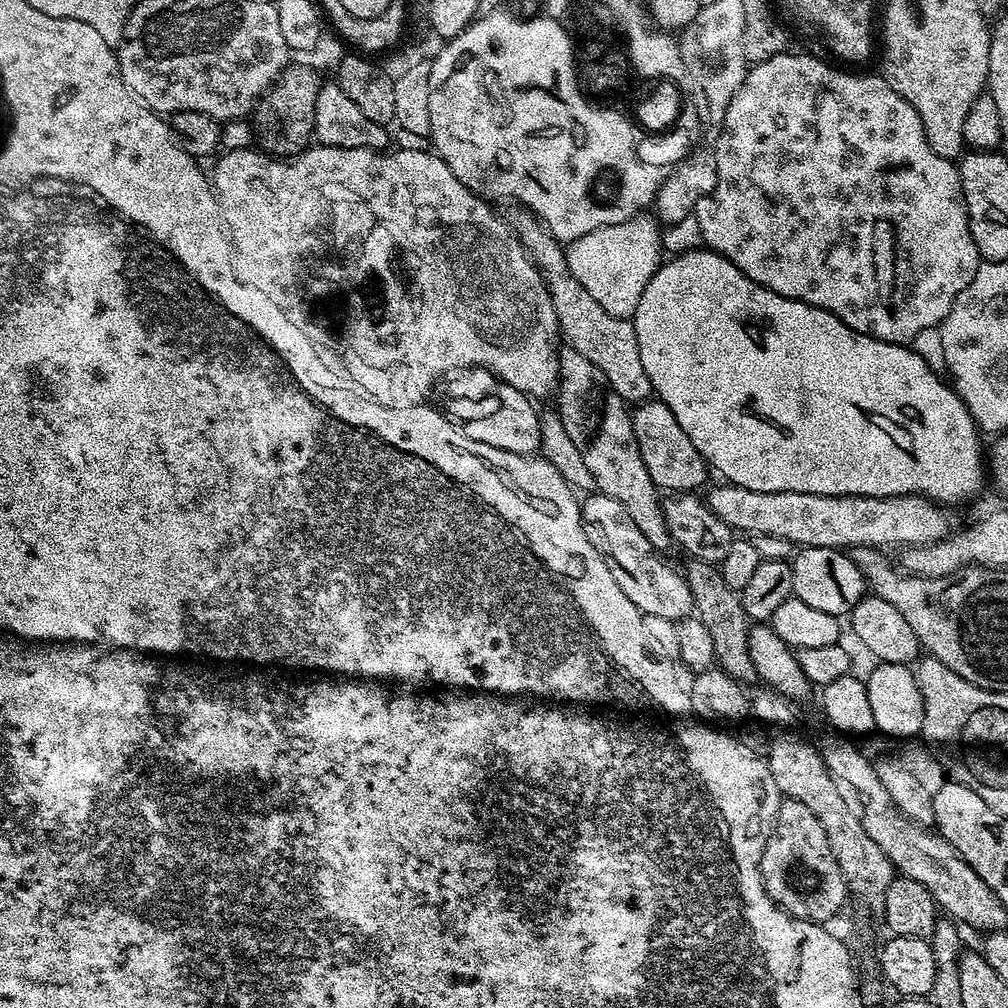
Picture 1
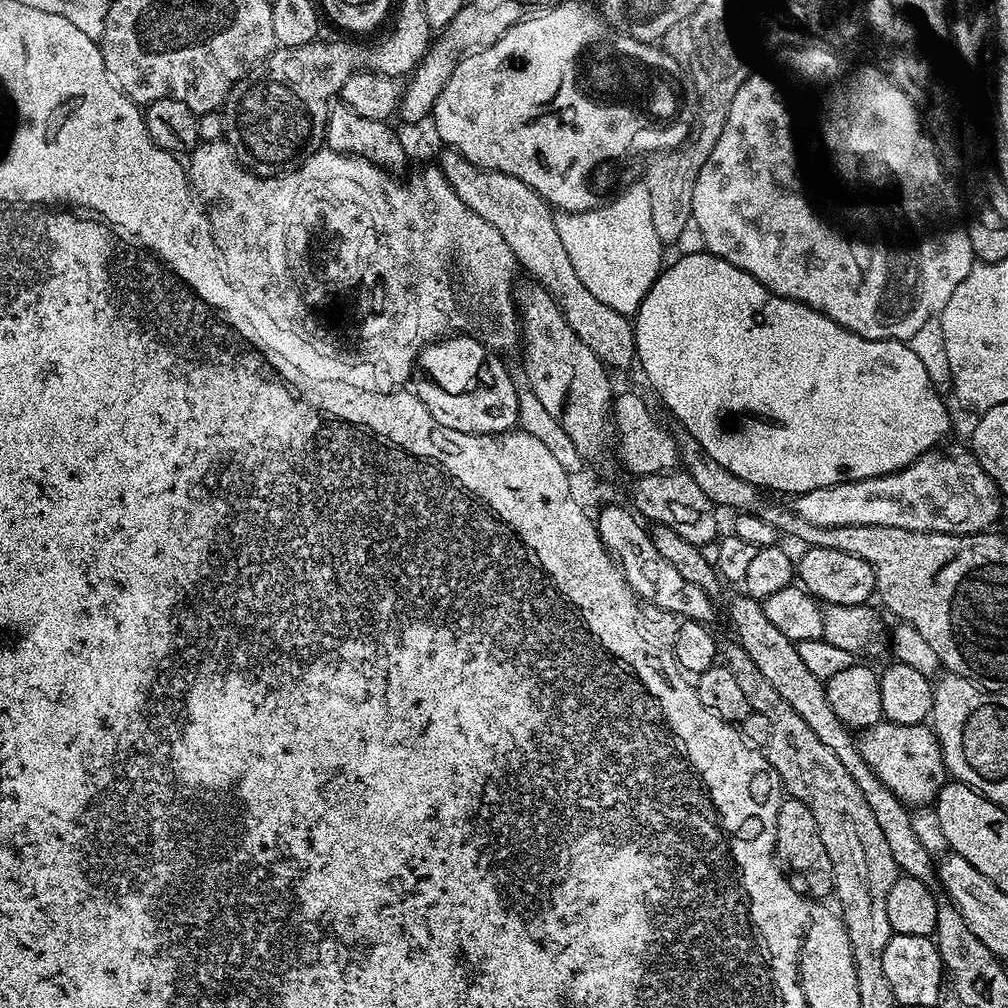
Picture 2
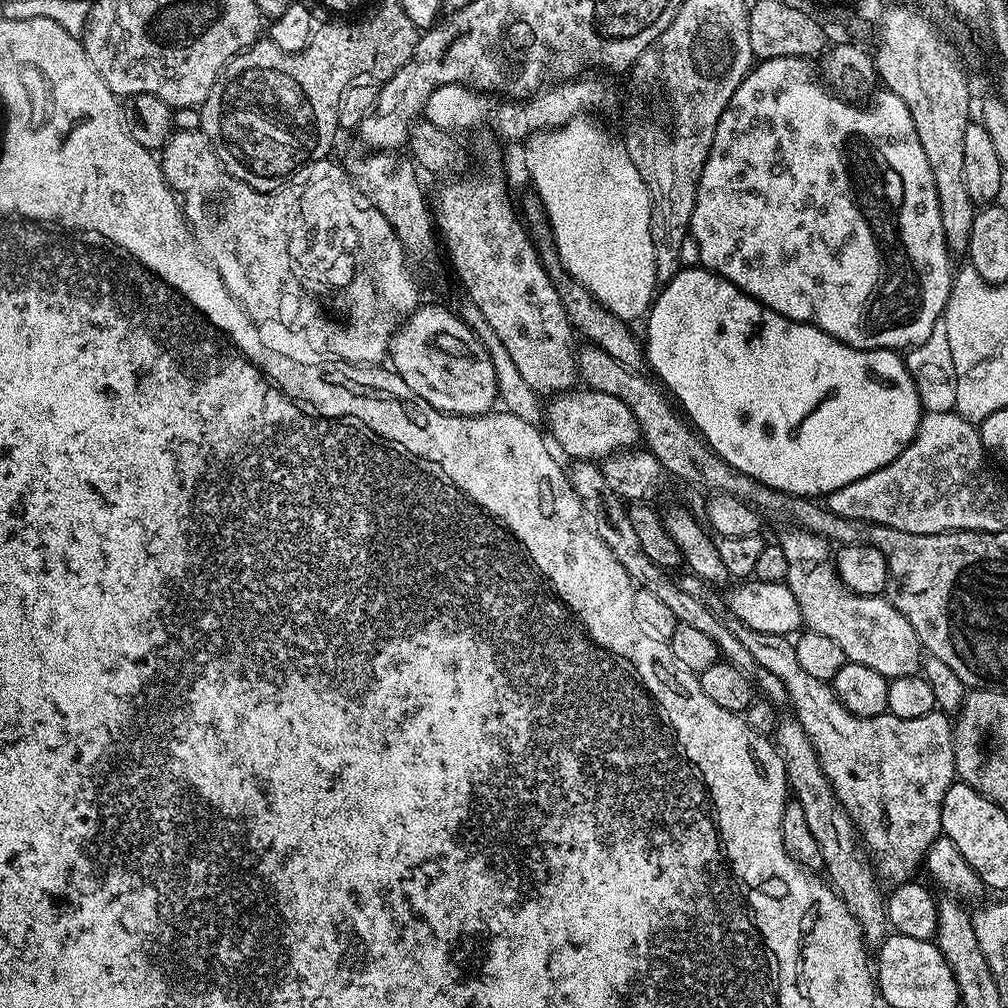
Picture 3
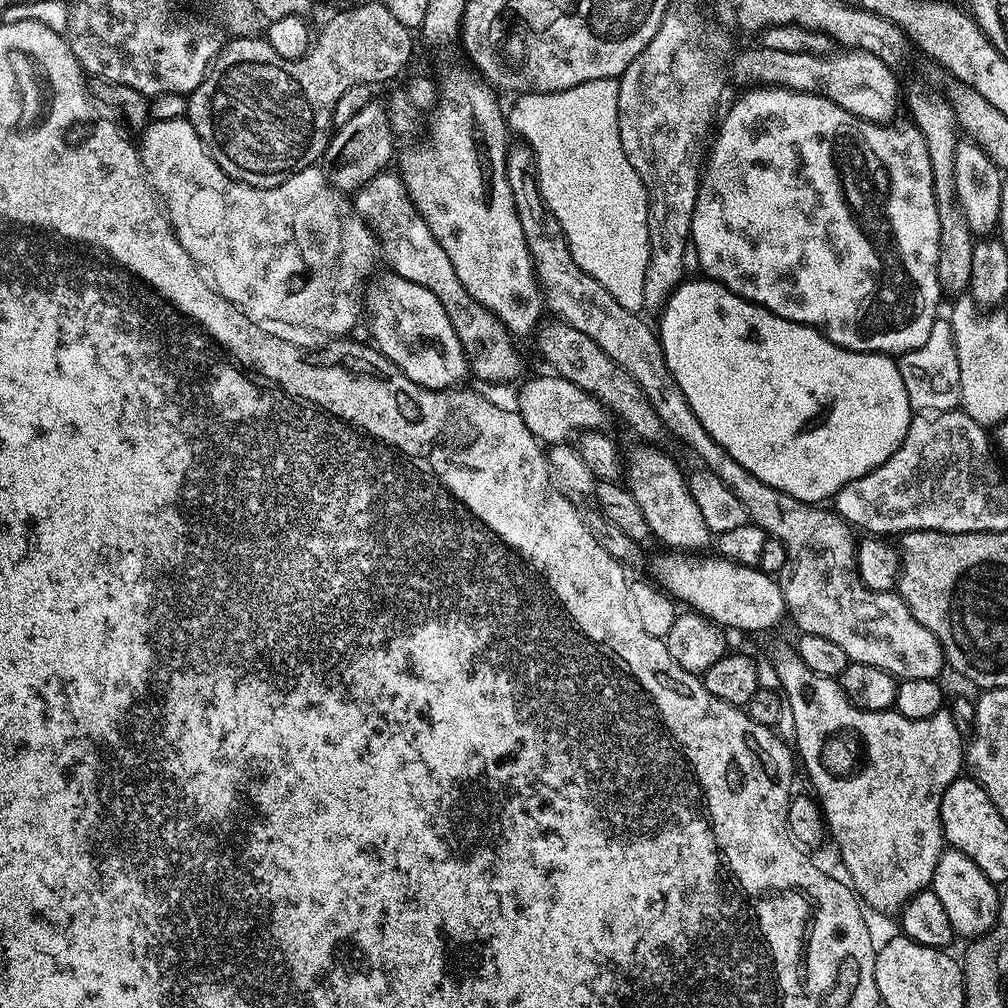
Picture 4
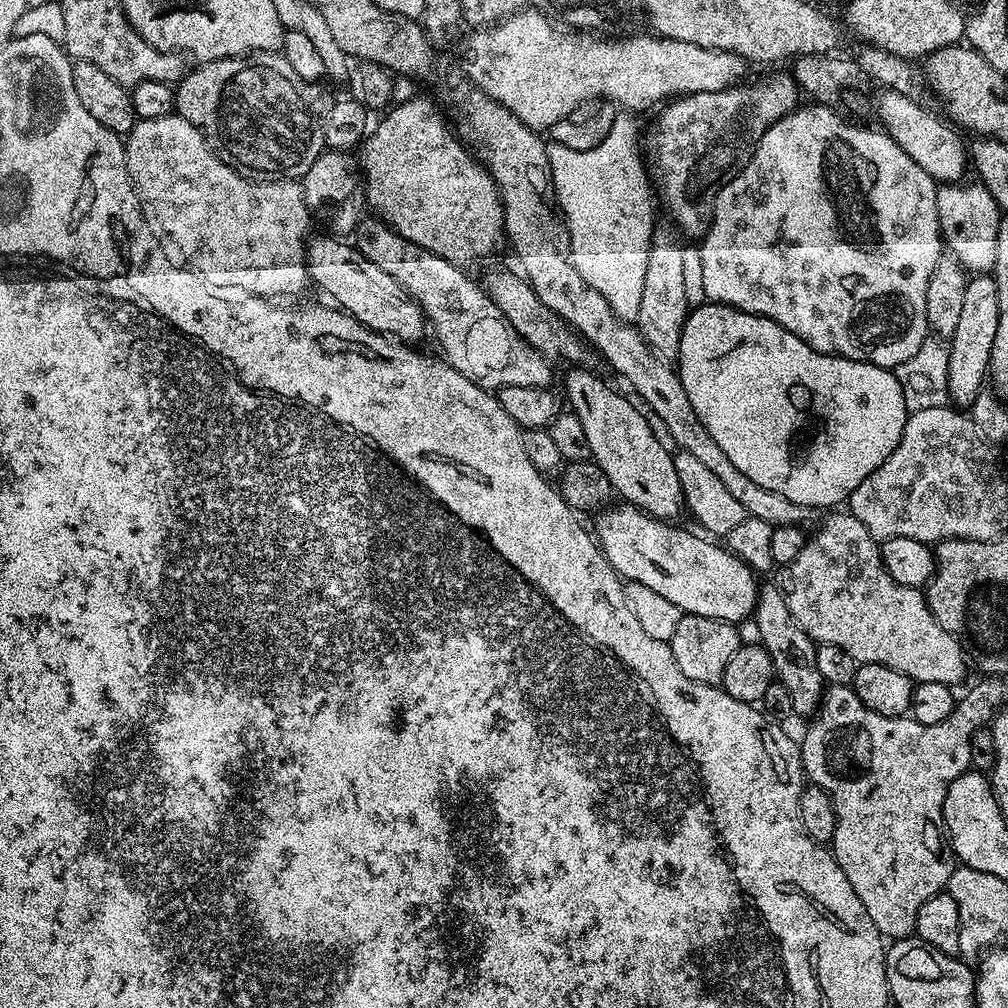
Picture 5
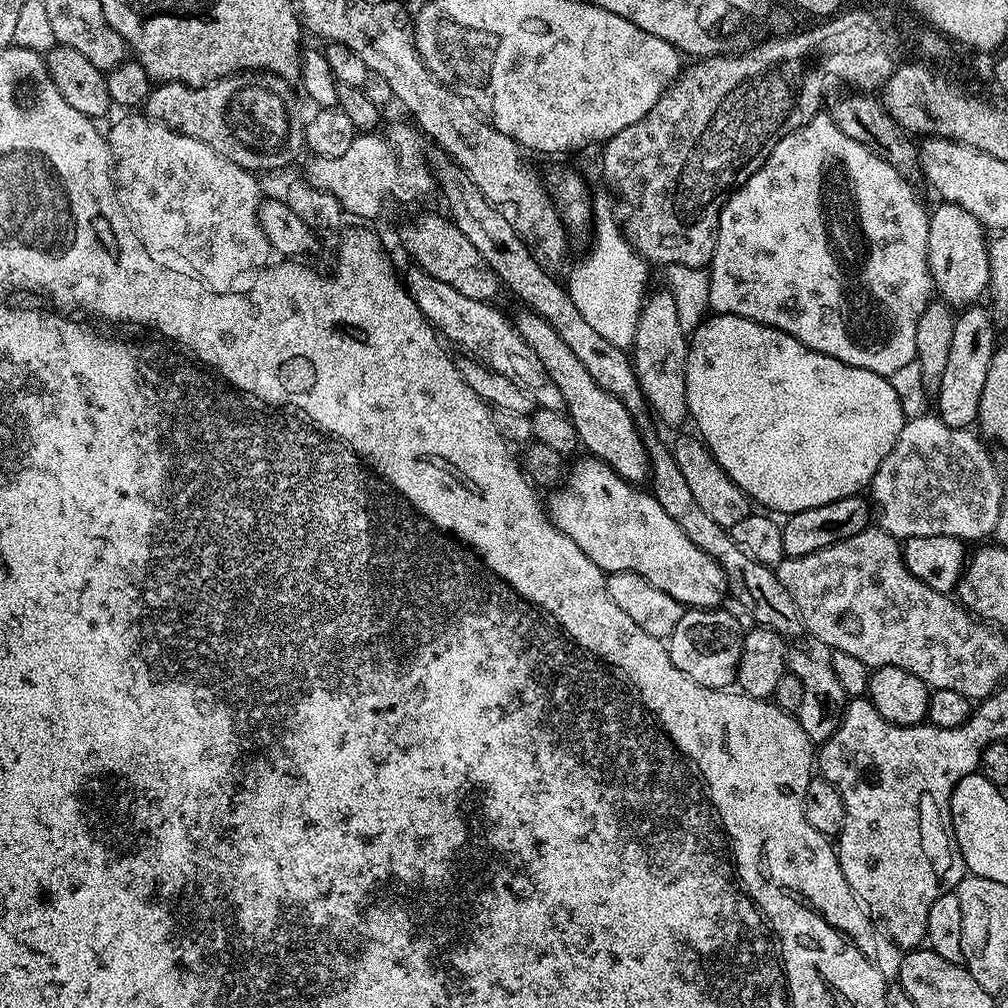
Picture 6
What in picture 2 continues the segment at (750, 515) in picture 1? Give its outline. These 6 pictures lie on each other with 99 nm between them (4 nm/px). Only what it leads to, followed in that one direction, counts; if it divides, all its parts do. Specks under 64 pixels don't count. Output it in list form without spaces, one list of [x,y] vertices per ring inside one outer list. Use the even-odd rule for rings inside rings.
[[[933,450],[924,453],[913,464],[908,465],[908,467],[901,468],[899,472],[892,472],[888,476],[875,476],[869,480],[848,480],[844,484],[835,484],[825,488],[815,488],[809,492],[801,492],[793,499],[796,501],[791,501],[790,506],[794,509],[796,515],[806,518],[806,522],[810,522],[814,526],[822,526],[823,528],[837,528],[838,526],[857,524],[858,526],[888,526],[890,528],[901,528],[902,530],[914,530],[915,532],[952,532],[955,536],[975,536],[978,532],[989,531],[995,525],[992,523],[1000,516],[1000,499],[1002,499],[1000,489],[988,477],[986,470],[971,451],[952,452],[949,456],[943,456],[940,450]]]

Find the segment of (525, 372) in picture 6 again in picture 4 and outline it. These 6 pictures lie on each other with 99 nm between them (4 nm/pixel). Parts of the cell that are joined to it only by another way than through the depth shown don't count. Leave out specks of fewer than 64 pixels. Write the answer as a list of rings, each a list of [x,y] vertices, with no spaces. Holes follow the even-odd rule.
[[[422,217],[412,220],[412,224],[380,224],[374,231],[374,236],[379,251],[380,248],[384,251],[384,260],[391,271],[410,282],[418,282],[418,286],[426,286],[426,290],[430,290],[430,294],[442,302],[454,326],[454,334],[458,334],[462,341],[462,350],[473,377],[476,375],[480,380],[519,381],[525,375],[524,360],[516,349],[517,341],[513,333],[495,314],[486,310],[486,306],[474,302],[474,298],[466,294],[466,286],[458,282],[458,274],[454,274],[454,266],[450,266],[446,250],[438,246]]]

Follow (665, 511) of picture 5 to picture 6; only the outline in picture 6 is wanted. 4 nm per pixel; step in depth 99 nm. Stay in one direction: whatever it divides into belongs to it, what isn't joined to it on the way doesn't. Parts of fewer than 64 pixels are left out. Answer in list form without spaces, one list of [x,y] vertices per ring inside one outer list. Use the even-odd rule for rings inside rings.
[[[524,310],[521,313],[520,317],[515,317],[514,327],[526,342],[526,346],[530,346],[534,354],[538,354],[550,378],[554,378],[554,386],[558,386],[562,394],[566,414],[571,418],[579,443],[583,447],[585,445],[590,451],[587,453],[595,459],[610,465],[623,480],[635,484],[645,483],[650,476],[650,457],[645,439],[636,428],[638,424],[635,418],[629,414],[626,406],[622,406],[622,402],[618,402],[618,398],[602,390],[602,386],[598,386],[598,382],[590,378],[586,366],[578,362],[574,350],[570,350],[570,346],[562,342],[558,330],[554,330],[554,326],[546,322],[546,318],[531,310]]]

